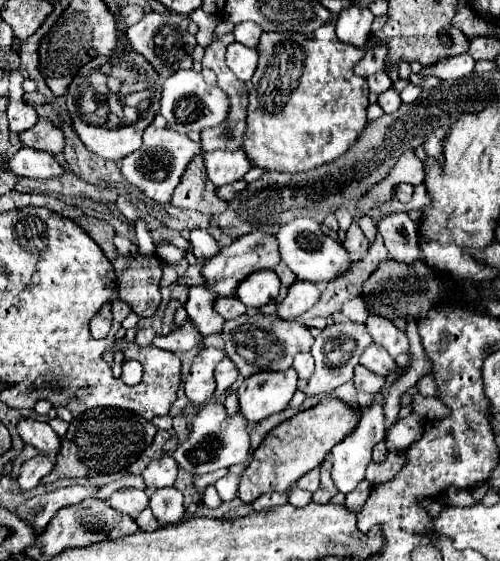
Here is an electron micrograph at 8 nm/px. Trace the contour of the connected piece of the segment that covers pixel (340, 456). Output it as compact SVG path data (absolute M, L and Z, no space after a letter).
M375 394L375 400L369 408L365 408L357 428L343 440L339 442L333 450L331 450L331 460L333 460L333 470L331 470L331 478L335 482L335 486L343 492L349 494L357 488L357 484L361 480L365 480L365 470L371 462L371 452L373 446L379 444L381 440L385 440L385 424L383 424L383 394Z

